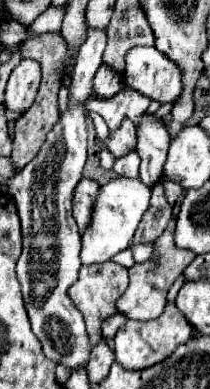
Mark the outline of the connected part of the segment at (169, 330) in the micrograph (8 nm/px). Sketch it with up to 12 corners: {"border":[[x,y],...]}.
{"border":[[174,303],[152,321],[126,321],[116,361],[146,369],[192,337]]}

